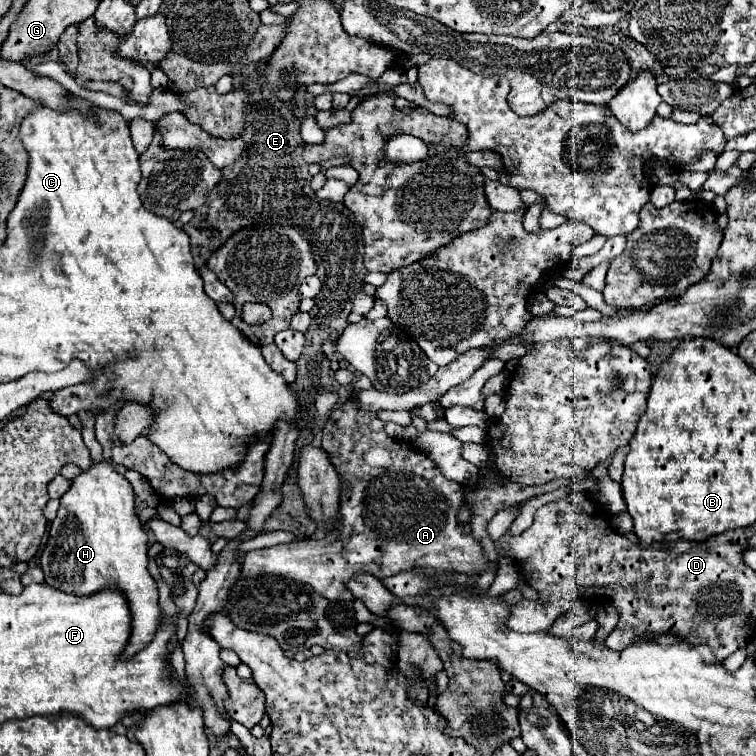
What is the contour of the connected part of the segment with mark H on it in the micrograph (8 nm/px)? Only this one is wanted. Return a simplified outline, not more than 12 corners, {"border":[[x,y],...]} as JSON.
{"border":[[111,460],[71,480],[41,554],[45,584],[121,586],[133,632],[159,626],[135,494]]}

